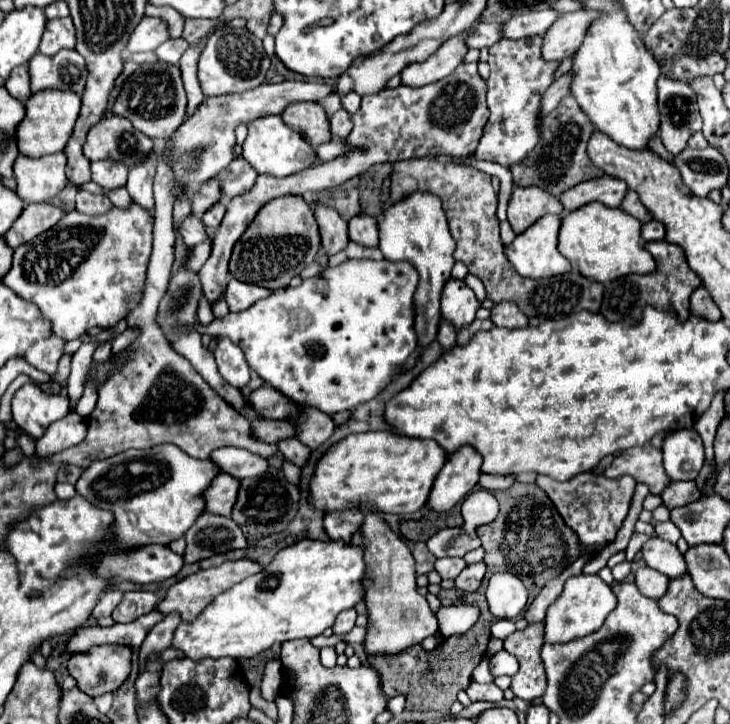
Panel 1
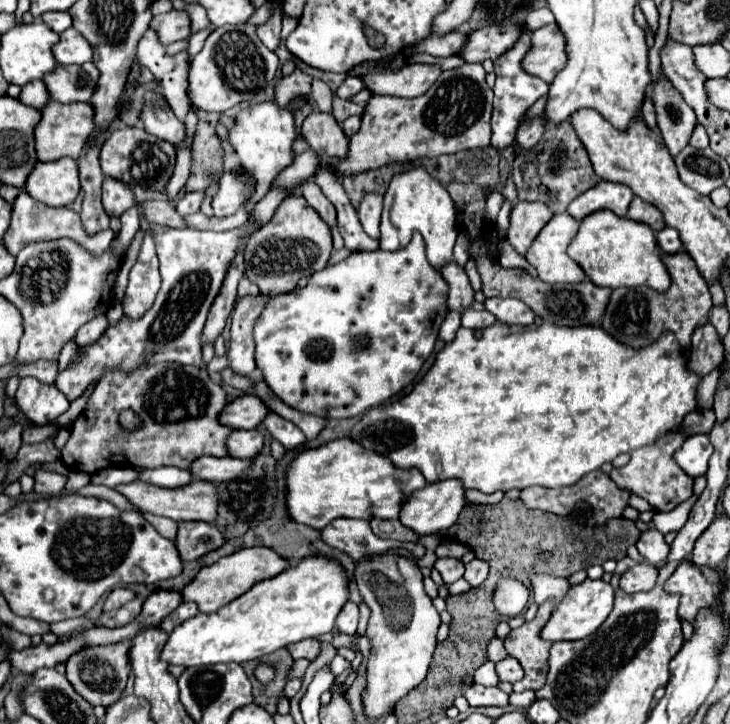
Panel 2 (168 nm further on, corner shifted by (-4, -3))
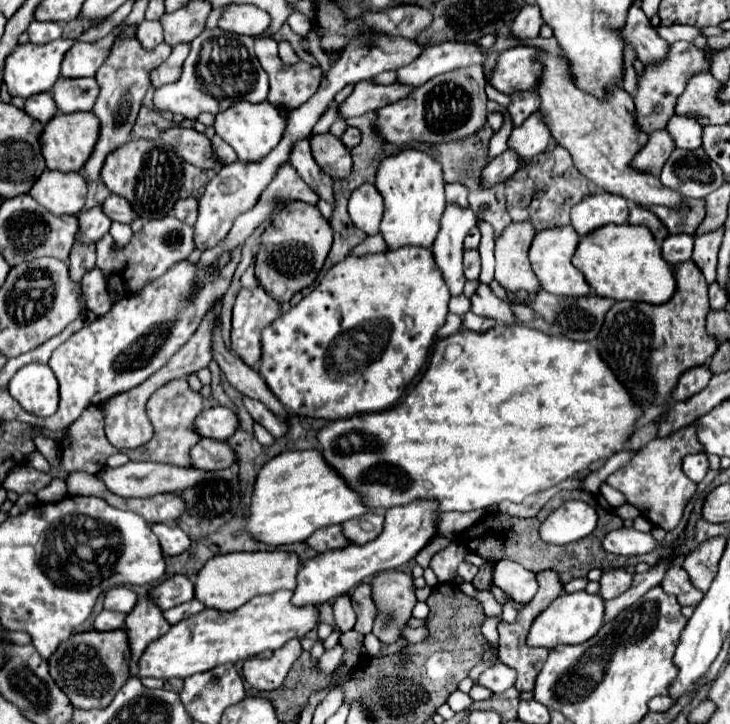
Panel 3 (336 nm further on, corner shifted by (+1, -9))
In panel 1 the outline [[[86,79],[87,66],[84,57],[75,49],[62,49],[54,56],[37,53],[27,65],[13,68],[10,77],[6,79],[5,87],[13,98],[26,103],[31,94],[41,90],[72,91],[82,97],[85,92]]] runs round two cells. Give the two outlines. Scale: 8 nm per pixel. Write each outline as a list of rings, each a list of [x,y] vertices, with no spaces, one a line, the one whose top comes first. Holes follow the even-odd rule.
[[[62,49],[54,56],[37,53],[27,66],[33,93],[60,90],[72,91],[82,97],[85,92],[86,61],[75,49]]]
[[[20,65],[17,68],[13,68],[10,77],[6,79],[5,87],[13,98],[26,103],[31,94],[33,94],[29,67],[27,65]]]

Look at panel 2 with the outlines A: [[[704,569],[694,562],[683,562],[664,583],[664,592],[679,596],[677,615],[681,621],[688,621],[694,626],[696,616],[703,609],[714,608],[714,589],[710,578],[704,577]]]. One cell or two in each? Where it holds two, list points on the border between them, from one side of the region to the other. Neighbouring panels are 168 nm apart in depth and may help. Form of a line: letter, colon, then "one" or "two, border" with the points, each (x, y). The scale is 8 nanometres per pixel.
A: one

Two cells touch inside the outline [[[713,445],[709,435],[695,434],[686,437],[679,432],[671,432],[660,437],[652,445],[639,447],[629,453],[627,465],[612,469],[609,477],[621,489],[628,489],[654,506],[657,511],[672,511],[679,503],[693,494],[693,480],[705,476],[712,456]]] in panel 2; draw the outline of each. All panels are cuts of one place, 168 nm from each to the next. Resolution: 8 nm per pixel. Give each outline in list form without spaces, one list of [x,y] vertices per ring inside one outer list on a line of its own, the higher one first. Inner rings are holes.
[[[675,431],[660,437],[652,445],[639,447],[639,449],[629,453],[630,460],[628,464],[619,469],[612,469],[609,477],[616,482],[619,488],[628,489],[631,494],[642,497],[657,511],[672,511],[674,507],[686,501],[693,494],[692,477],[686,475],[673,459],[674,452],[681,447],[686,438],[684,434]]]
[[[695,434],[683,441],[681,447],[674,452],[673,459],[686,475],[695,480],[705,476],[712,452],[709,435]]]

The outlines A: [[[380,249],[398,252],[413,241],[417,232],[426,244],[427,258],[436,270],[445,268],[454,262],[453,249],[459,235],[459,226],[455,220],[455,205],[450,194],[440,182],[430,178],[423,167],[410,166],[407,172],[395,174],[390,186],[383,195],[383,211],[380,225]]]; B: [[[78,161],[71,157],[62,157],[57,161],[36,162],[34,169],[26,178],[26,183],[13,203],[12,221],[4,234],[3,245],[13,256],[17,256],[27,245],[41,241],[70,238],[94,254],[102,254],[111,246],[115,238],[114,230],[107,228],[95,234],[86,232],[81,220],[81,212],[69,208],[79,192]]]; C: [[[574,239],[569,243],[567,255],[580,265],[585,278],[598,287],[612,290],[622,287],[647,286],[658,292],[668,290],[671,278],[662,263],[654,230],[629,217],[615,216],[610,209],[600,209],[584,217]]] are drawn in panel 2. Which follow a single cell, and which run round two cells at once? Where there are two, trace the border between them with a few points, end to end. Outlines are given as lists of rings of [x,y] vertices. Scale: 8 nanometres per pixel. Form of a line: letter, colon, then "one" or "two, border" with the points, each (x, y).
A: one
B: two, border (23, 189), (40, 202), (50, 206), (68, 206)
C: one

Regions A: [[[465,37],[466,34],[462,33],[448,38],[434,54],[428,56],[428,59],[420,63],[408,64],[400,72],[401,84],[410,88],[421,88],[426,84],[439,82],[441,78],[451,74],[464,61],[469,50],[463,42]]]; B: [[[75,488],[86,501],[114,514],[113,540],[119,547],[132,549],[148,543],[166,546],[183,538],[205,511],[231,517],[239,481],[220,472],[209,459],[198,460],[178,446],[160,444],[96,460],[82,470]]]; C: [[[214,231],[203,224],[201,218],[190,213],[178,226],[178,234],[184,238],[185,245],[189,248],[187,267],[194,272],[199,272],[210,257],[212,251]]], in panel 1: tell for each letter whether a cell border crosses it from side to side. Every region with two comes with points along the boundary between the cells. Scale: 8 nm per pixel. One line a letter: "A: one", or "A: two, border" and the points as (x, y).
A: one
B: two, border (220, 472), (201, 494), (205, 510)
C: two, border (207, 229), (207, 235), (204, 239), (189, 249)

